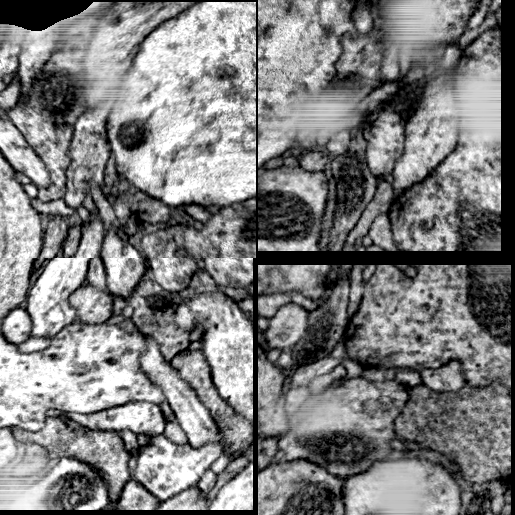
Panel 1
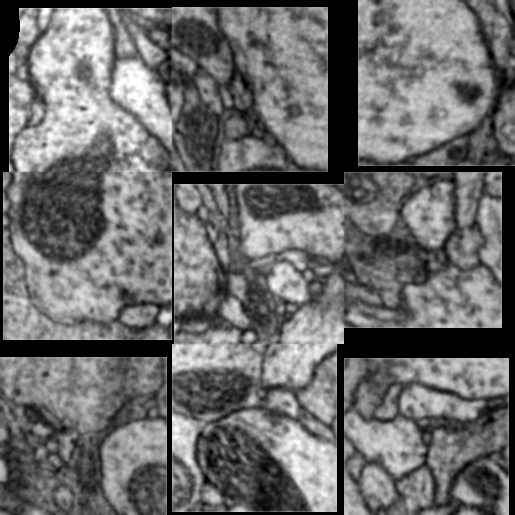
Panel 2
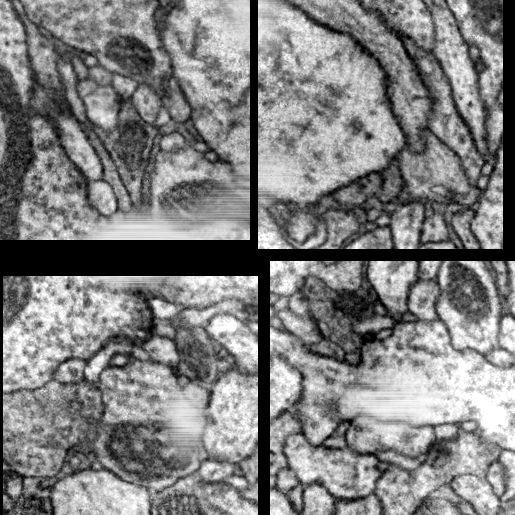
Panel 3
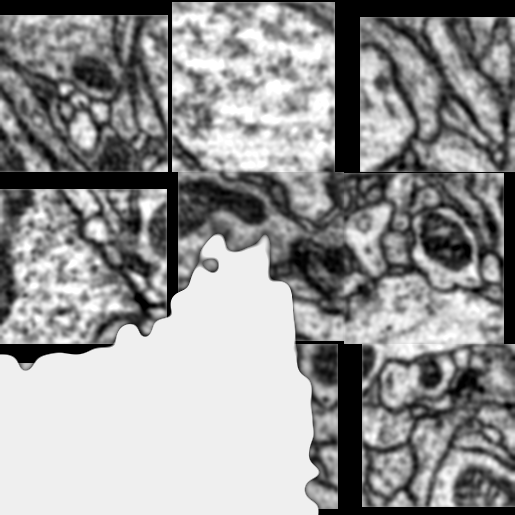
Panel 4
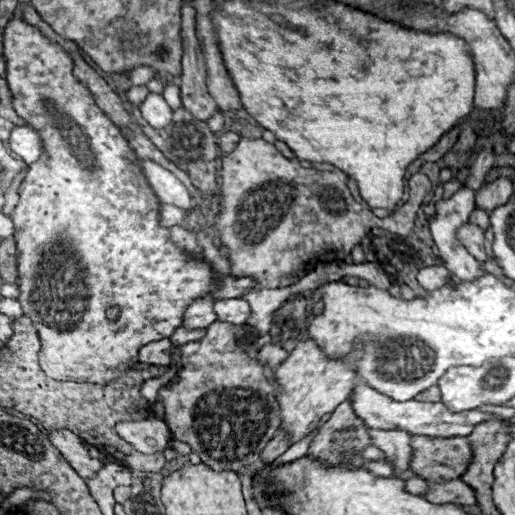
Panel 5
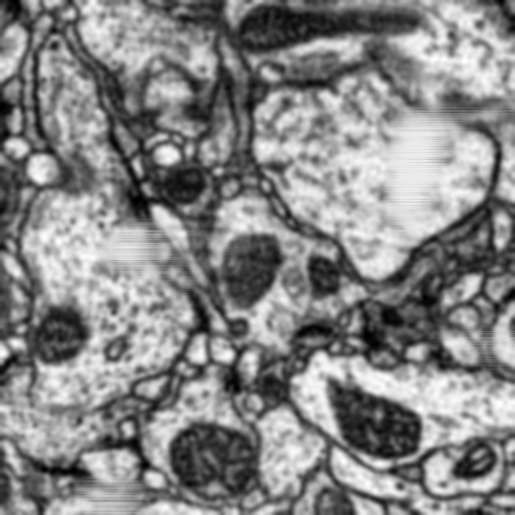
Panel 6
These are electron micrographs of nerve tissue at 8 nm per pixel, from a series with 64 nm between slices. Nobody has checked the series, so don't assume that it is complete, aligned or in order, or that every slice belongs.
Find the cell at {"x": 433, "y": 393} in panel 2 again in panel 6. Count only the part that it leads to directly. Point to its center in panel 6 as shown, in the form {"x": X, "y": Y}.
{"x": 450, "y": 473}

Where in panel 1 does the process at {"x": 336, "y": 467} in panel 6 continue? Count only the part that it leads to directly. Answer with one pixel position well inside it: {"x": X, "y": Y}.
{"x": 163, "y": 469}

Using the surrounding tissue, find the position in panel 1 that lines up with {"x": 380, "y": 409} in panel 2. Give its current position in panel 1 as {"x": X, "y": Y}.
{"x": 182, "y": 433}

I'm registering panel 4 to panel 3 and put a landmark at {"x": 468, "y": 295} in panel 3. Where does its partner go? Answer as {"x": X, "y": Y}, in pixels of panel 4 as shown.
{"x": 445, "y": 239}

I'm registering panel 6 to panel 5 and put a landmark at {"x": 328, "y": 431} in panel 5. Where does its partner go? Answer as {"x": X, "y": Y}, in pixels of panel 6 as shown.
{"x": 313, "y": 489}

